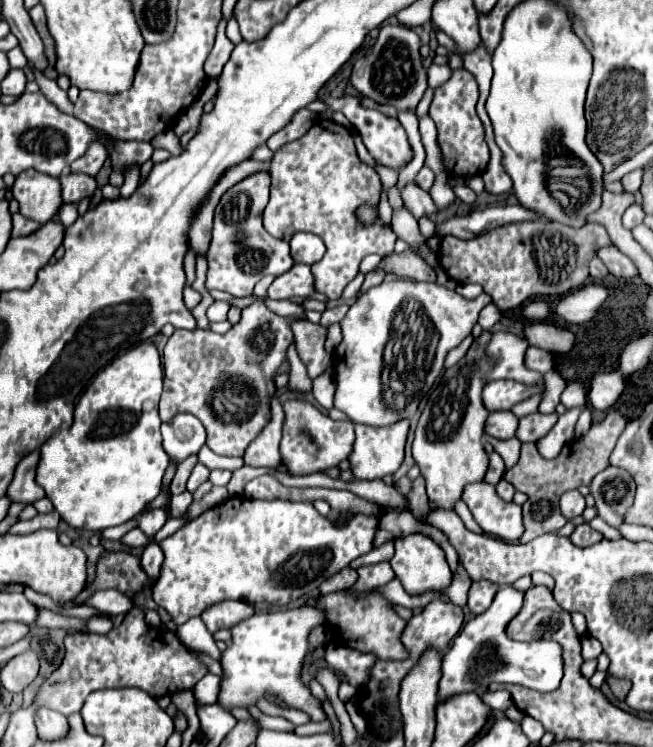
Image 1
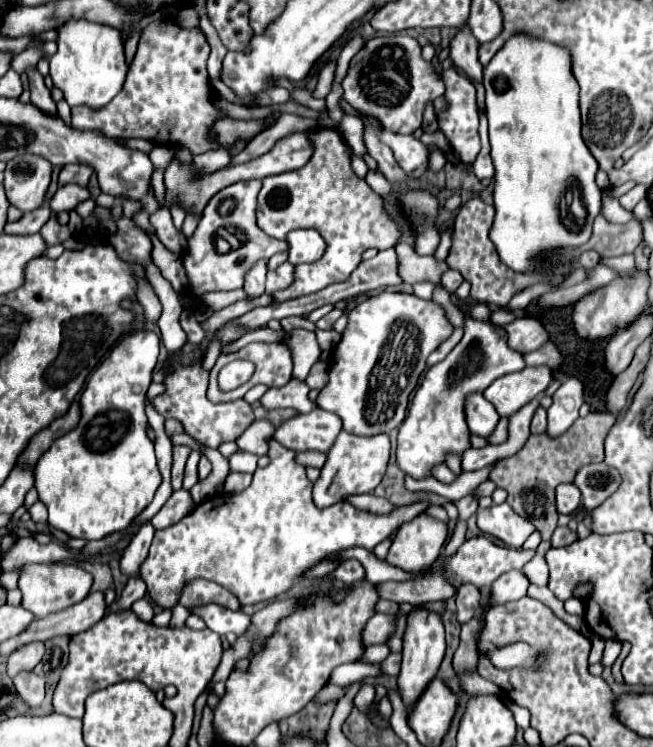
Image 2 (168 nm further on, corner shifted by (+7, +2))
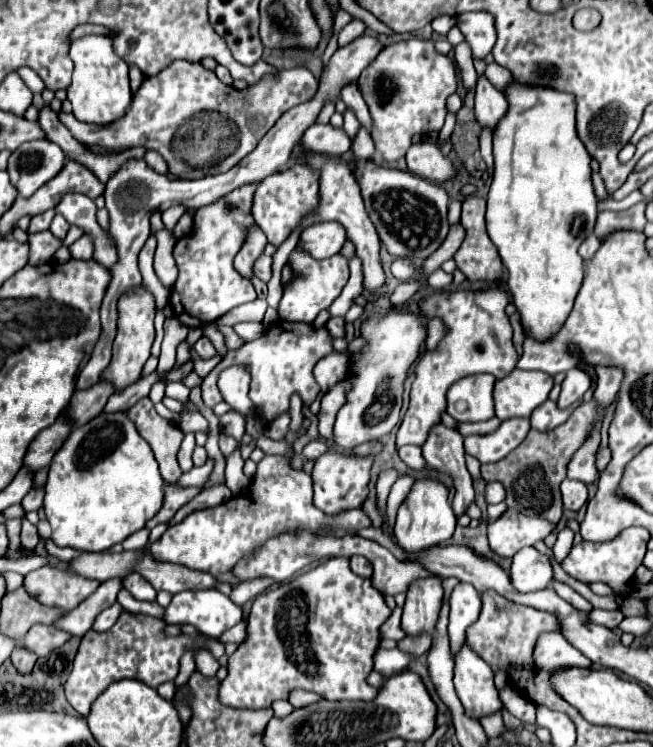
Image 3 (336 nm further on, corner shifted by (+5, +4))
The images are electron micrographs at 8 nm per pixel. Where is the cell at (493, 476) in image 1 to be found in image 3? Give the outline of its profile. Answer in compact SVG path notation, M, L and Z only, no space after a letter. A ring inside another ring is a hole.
M512 418L503 421L497 431L487 435L465 437L465 451L481 463L495 463L507 457L529 433L528 418Z

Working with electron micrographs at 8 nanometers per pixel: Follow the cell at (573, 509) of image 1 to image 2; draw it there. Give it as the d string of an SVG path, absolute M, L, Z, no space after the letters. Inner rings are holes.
M569 483L569 485L559 485L557 487L557 511L563 515L571 515L581 503L581 491Z

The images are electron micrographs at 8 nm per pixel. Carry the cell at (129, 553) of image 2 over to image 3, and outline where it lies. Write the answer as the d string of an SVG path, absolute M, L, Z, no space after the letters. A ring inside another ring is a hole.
M127 575L123 579L123 585L137 601L155 601L157 597L157 591L151 587L151 583L147 583L147 579L139 575Z

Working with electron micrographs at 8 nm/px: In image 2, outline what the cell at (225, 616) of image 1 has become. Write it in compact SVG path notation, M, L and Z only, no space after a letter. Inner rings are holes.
M191 581L183 589L179 603L189 607L189 609L195 609L195 607L201 607L201 605L209 605L209 603L225 605L231 611L239 611L241 609L239 599L231 591L227 591L221 585L211 583L211 581Z

